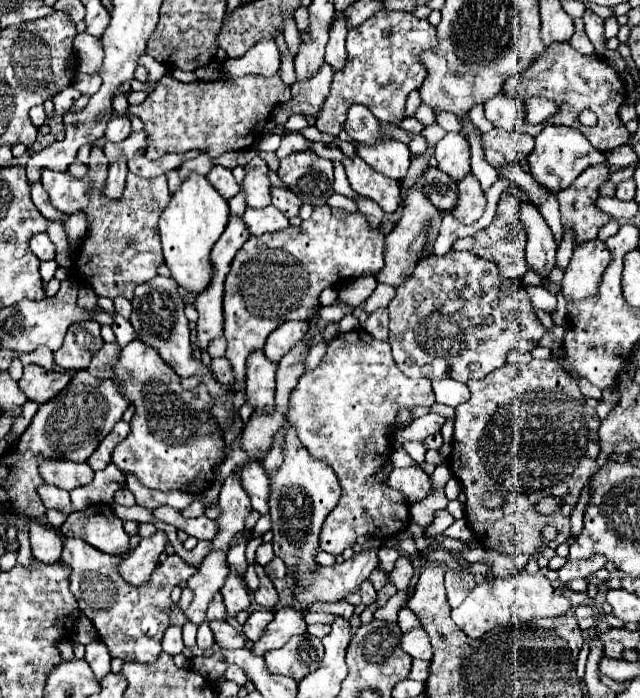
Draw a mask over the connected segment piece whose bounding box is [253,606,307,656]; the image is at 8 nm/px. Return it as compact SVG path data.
M293 606L277 608L275 618L273 618L273 622L269 622L261 640L257 640L253 644L253 654L263 656L267 650L281 648L289 638L293 638L295 634L301 634L305 630L307 630L307 624Z

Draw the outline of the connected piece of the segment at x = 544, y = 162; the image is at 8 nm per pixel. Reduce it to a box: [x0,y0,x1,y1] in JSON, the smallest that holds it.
[527,124,607,192]

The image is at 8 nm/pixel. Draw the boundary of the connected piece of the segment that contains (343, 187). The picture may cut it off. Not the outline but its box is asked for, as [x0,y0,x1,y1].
[333,162,357,198]

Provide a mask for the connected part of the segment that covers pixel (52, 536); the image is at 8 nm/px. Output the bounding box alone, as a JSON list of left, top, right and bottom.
[29,520,63,564]

